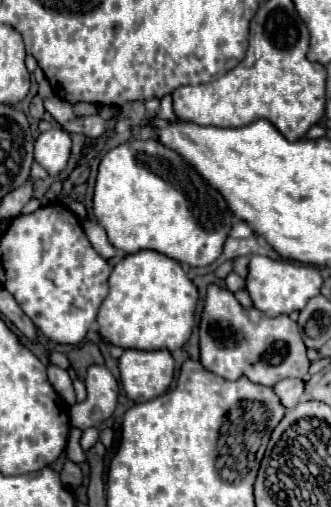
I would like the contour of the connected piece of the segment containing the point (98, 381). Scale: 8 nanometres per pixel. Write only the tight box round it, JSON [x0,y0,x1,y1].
[70,365,118,429]

